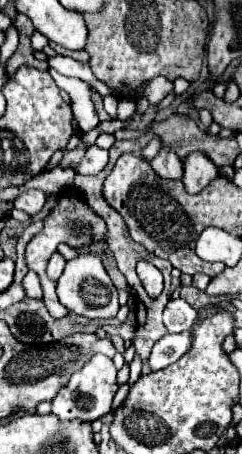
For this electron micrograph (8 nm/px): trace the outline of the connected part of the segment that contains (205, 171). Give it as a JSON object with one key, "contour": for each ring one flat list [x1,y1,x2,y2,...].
{"contour":[[192,151,184,161,184,187,188,193,202,191,214,177,218,175,218,167,202,155,202,151]]}

